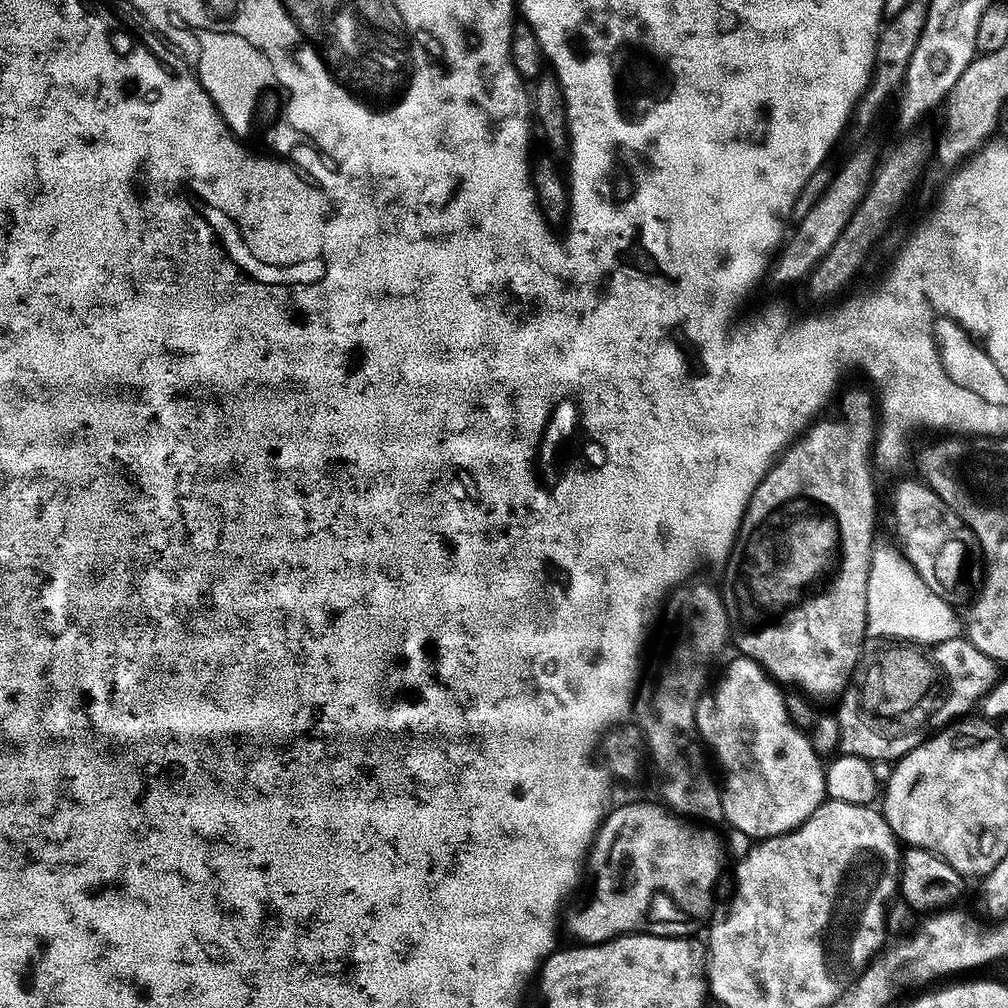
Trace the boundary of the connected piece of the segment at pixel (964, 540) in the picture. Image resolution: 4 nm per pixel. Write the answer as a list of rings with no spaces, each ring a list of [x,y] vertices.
[[[904,480],[896,488],[896,504],[896,524],[901,528],[899,547],[930,590],[953,598],[960,592],[960,572],[967,568],[970,583],[979,585],[983,581],[982,553],[973,543],[971,530],[955,512],[944,507],[936,492],[927,486],[916,488],[914,481]]]

